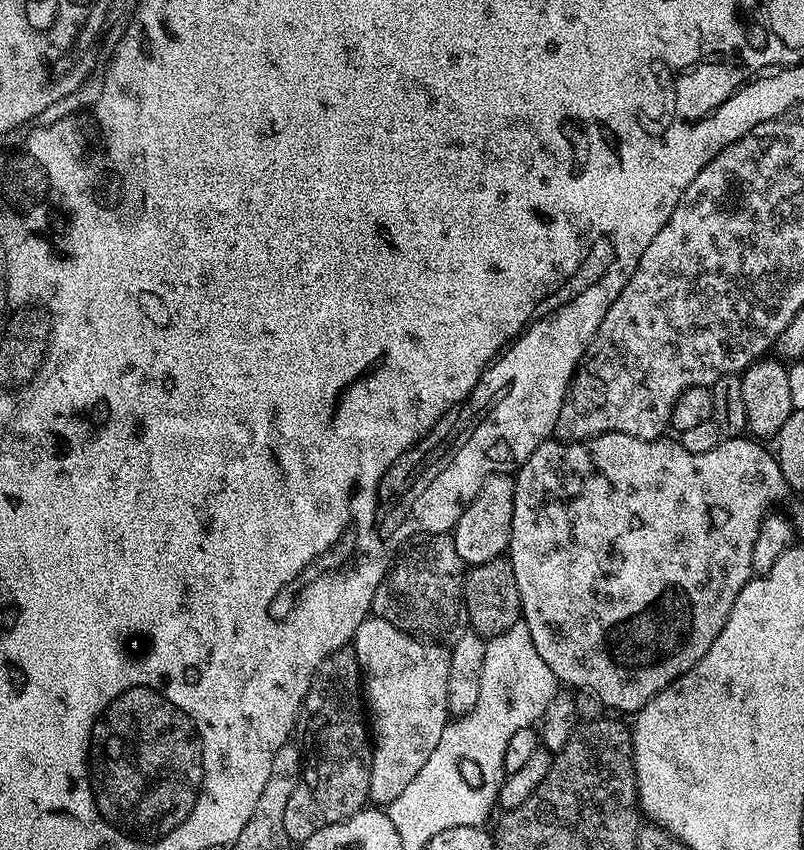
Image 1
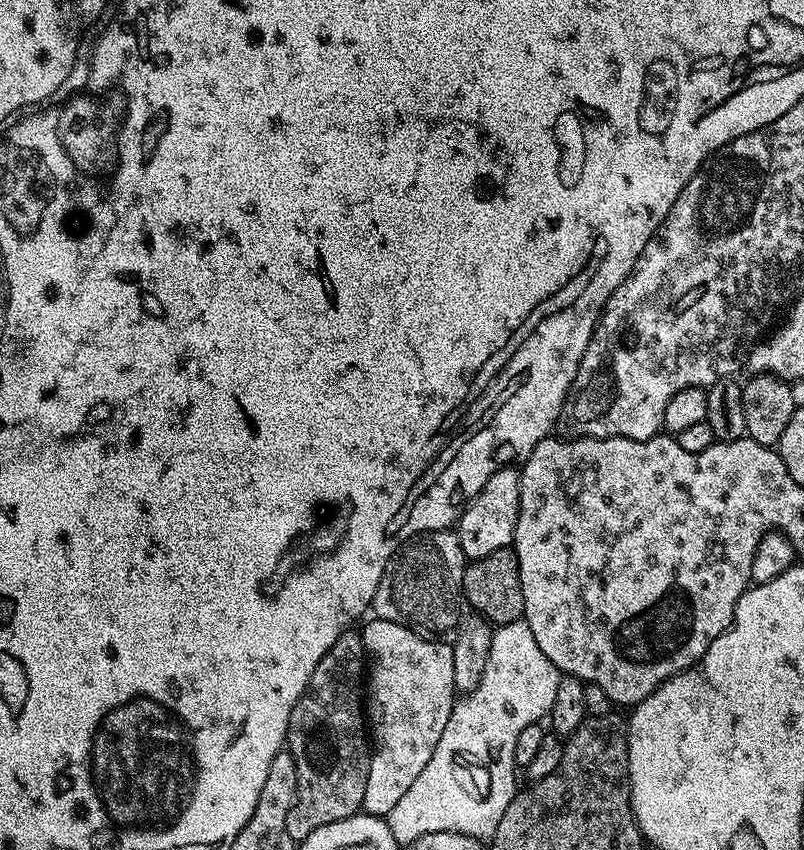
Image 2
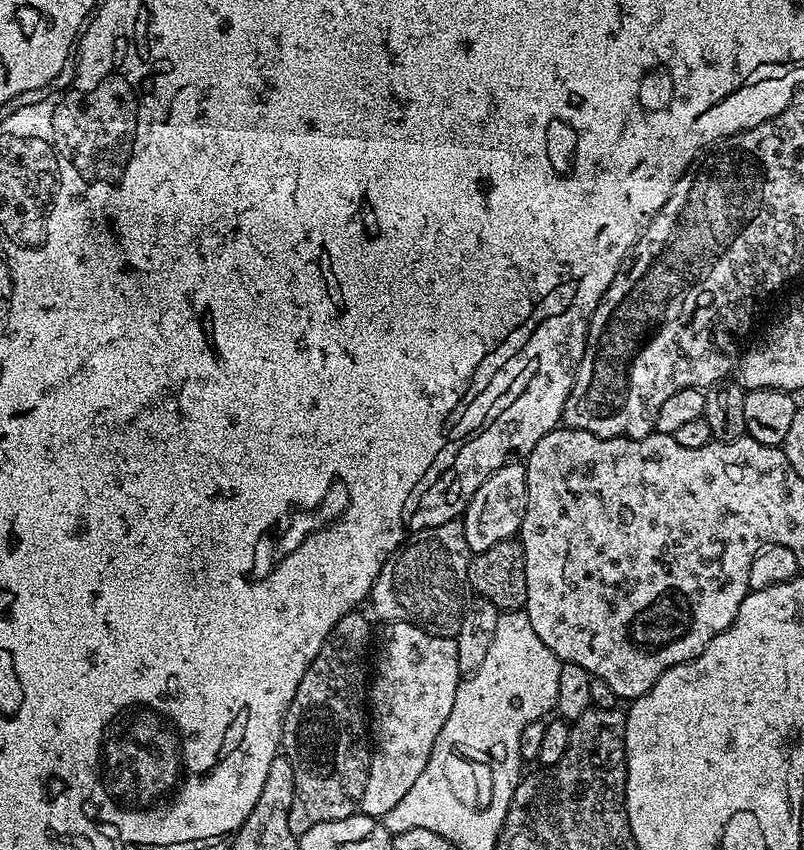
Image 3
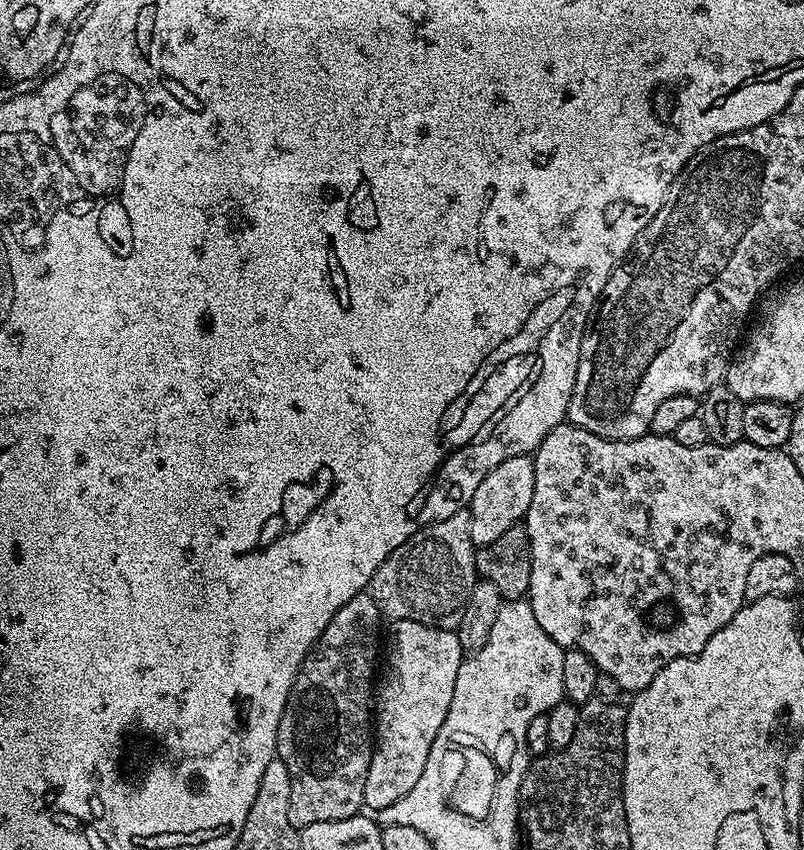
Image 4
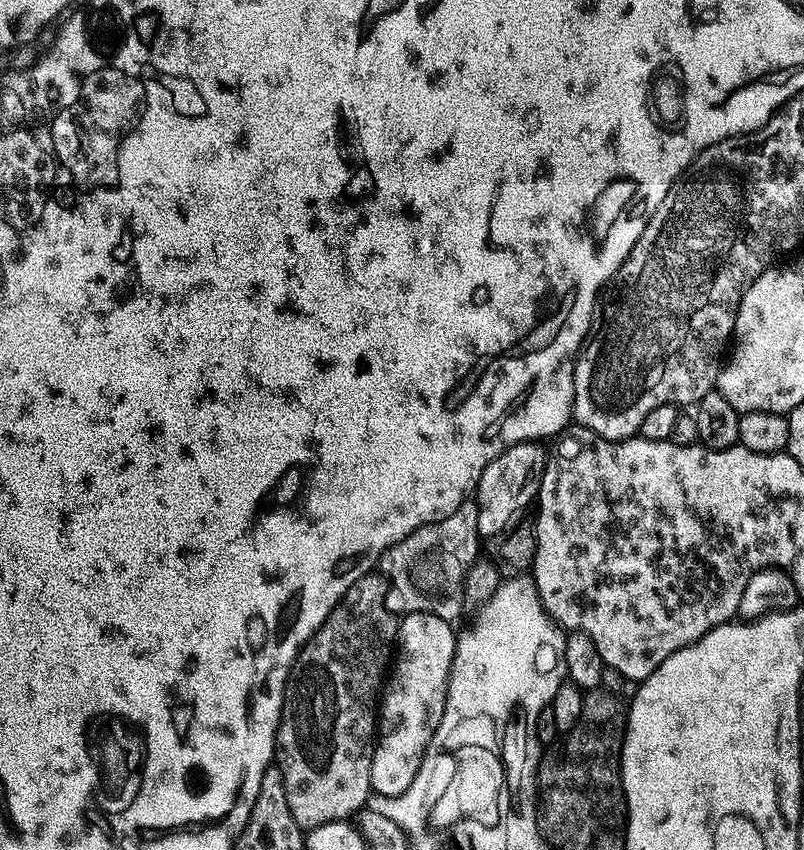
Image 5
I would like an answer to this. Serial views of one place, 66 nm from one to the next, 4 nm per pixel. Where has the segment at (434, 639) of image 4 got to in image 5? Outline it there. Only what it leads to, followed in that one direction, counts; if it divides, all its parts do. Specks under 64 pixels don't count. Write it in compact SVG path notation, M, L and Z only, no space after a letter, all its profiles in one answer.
M405 612L399 617L394 663L378 696L378 735L374 740L370 766L372 792L377 796L400 796L410 786L410 782L414 782L414 774L418 774L420 763L428 751L429 742L434 738L438 722L442 722L442 714L446 710L448 675L454 662L458 635L457 629L452 628L455 627L449 621L434 614Z

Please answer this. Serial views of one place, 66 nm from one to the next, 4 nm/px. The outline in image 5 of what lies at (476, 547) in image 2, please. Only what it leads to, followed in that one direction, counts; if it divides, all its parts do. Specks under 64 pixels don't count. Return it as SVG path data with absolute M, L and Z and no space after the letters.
M536 442L515 444L510 446L486 470L482 470L482 478L478 482L474 493L474 499L478 506L478 530L481 537L487 538L498 534L506 522L510 522L515 516L521 515L524 508L533 503L536 494L540 490L540 479L544 473L544 461L546 452L540 449L541 445Z

